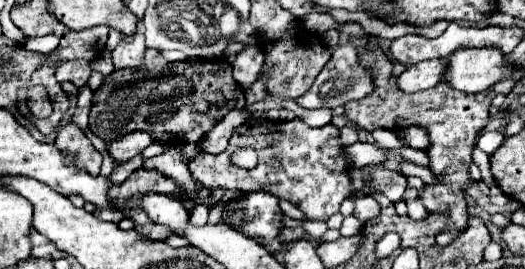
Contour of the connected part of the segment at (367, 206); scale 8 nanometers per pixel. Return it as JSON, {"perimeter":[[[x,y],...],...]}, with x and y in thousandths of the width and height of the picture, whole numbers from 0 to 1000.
{"perimeter":[[[686,717],[686,725],[674,740],[674,755],[678,755],[674,807],[686,814],[690,829],[712,814],[712,807],[724,792],[724,762],[720,762],[720,747],[716,747],[709,725],[693,725],[693,717]]]}

